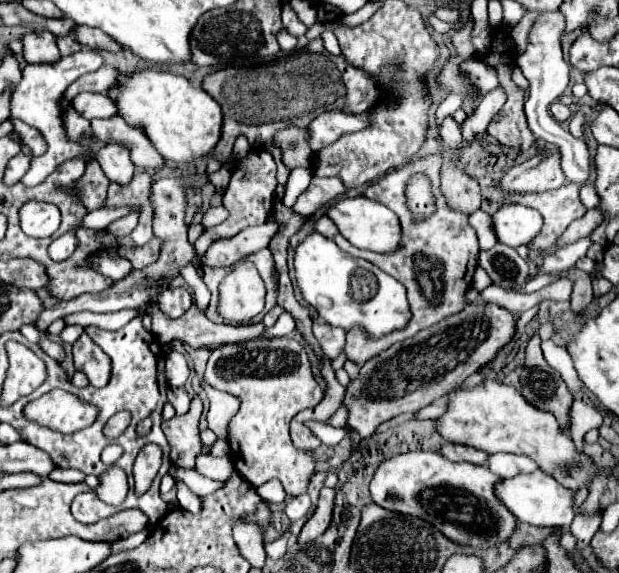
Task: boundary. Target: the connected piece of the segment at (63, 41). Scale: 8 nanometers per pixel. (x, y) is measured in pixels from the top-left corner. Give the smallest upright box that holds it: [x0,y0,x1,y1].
[57,35,81,57]

